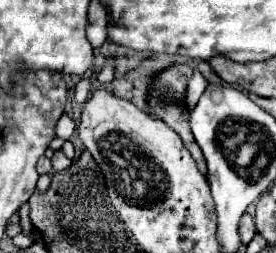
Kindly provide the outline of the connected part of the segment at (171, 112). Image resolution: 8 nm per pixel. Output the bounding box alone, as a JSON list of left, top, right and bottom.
[147,64,207,174]

